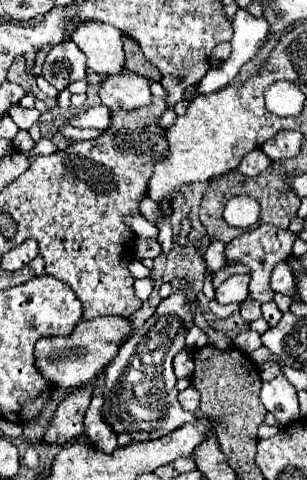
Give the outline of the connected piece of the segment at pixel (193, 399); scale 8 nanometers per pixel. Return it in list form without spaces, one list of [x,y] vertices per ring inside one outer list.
[[[187,387],[185,391],[179,393],[179,403],[181,403],[183,409],[197,413],[199,411],[199,393],[193,387]]]

